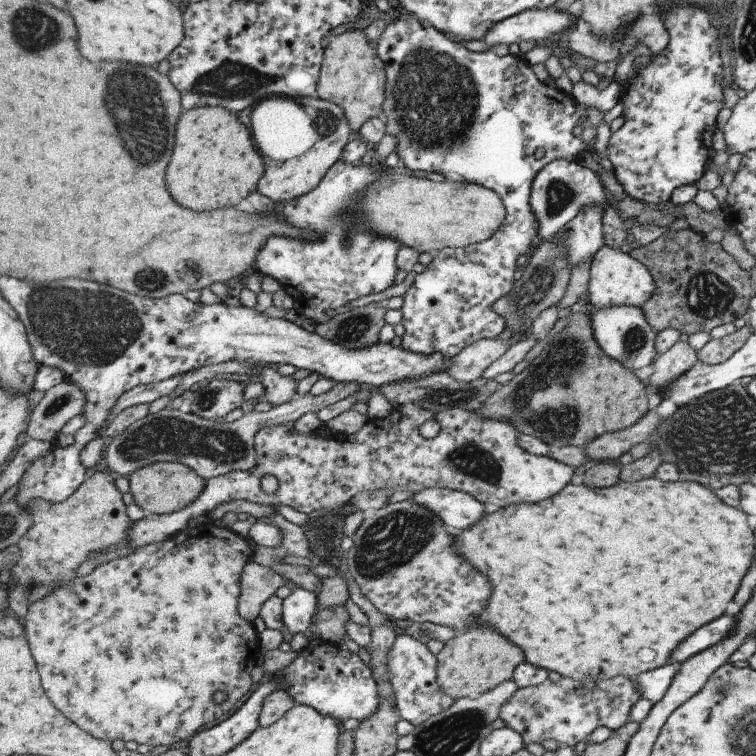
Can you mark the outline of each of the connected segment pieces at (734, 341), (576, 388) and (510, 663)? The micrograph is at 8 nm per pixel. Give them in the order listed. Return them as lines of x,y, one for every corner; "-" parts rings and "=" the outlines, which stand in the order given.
744,325
740,330
727,334
723,338
711,339
701,350
696,351
696,360
701,360
701,364
720,364
727,360
733,352
737,352
750,335
751,330
=
586,307
571,309
568,326
555,334
527,368
493,394
477,414
487,416
489,420
507,420
515,424
515,428
523,432
523,435
535,436
545,444
559,449
584,447
607,433
623,431
638,424
647,415
648,386
635,371
613,360
597,346
595,338
591,337
593,330
589,318
591,316
=
477,626
448,640
438,656
438,682
443,692
453,700
475,699
495,690
514,678
515,670
526,662
521,648
491,626

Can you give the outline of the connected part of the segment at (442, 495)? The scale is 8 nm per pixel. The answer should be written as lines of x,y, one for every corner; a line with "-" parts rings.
427,488
414,493
410,501
417,502
419,506
435,512
454,531
475,526
481,520
486,519
491,512
482,501
477,500
471,494
449,488

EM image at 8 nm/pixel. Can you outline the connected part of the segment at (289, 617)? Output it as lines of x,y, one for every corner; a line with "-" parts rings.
293,584
293,594
283,602
283,621
285,629
291,634
297,632
310,636
313,632
313,616
318,612
318,596
316,592
307,592

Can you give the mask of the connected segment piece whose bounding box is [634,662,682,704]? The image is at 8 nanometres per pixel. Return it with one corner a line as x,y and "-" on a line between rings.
668,662
663,667
652,669
634,678
643,698
650,700
653,704
659,703
681,664
670,664

